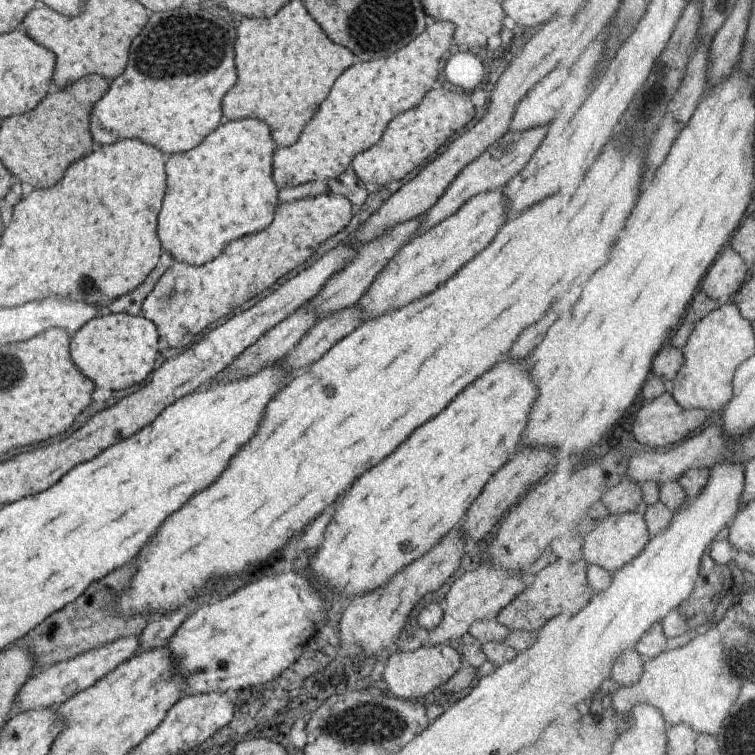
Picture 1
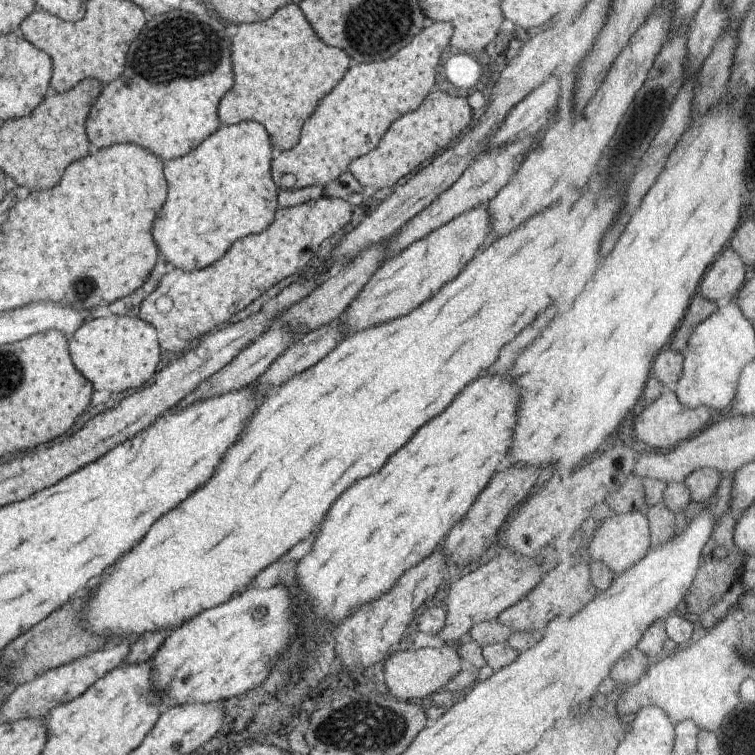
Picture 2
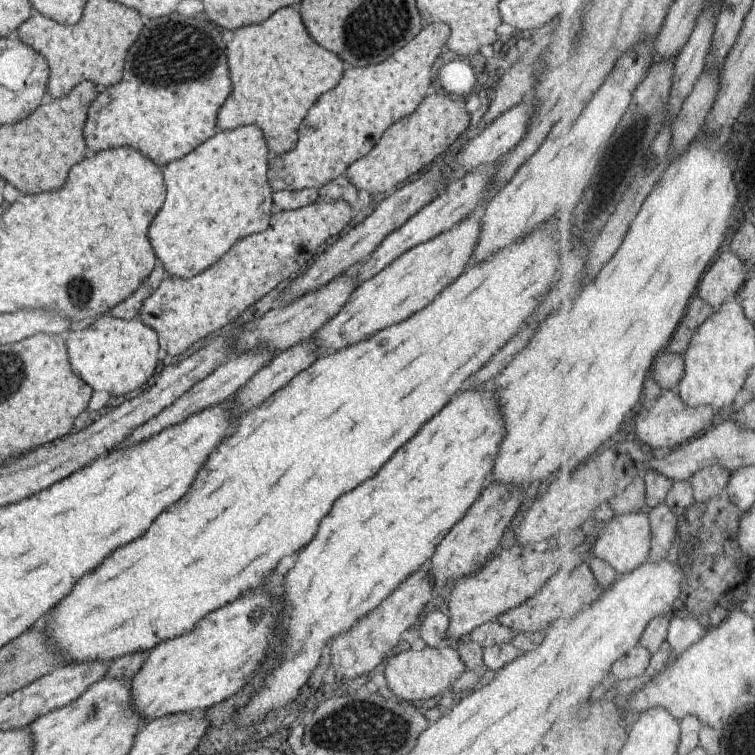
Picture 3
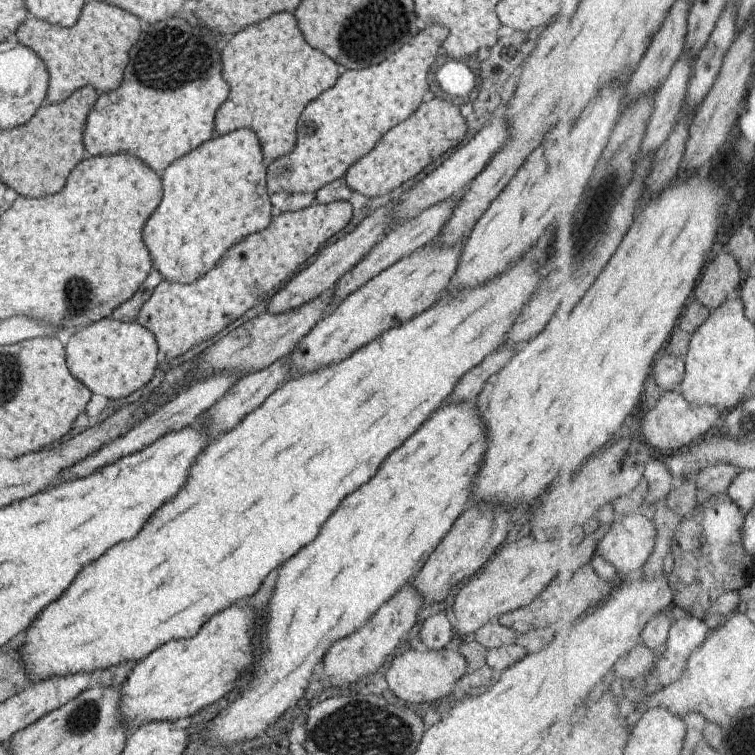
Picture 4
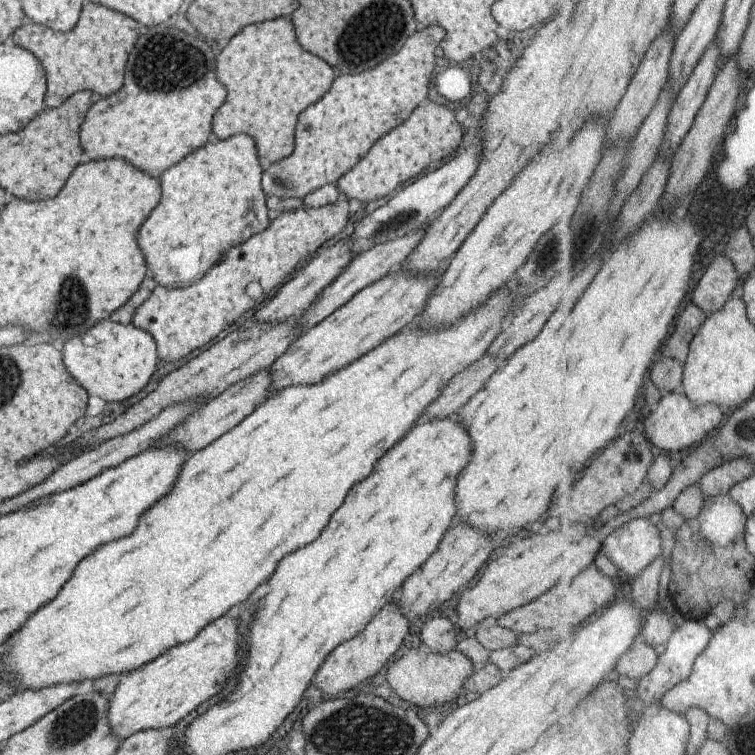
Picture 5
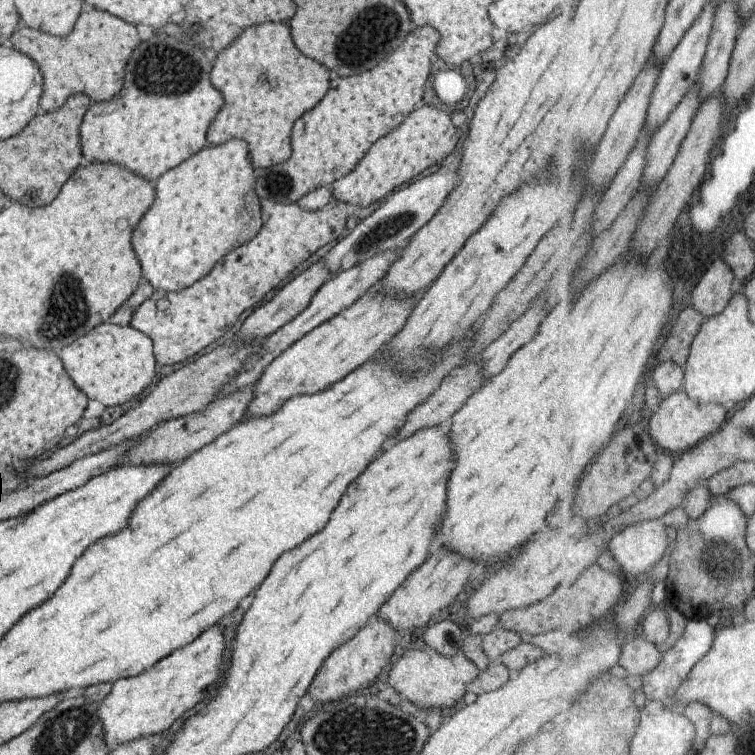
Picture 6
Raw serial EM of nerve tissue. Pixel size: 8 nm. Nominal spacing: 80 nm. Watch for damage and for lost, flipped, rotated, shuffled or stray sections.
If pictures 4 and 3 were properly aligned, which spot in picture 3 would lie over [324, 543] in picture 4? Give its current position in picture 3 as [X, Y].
[324, 543]

